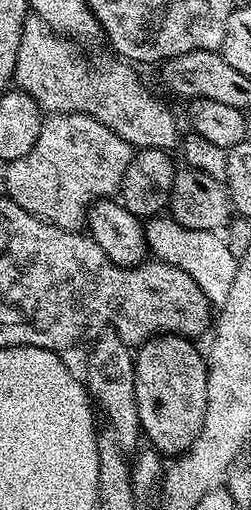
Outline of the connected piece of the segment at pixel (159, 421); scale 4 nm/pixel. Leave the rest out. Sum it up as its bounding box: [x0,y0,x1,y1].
[135,335,207,459]

